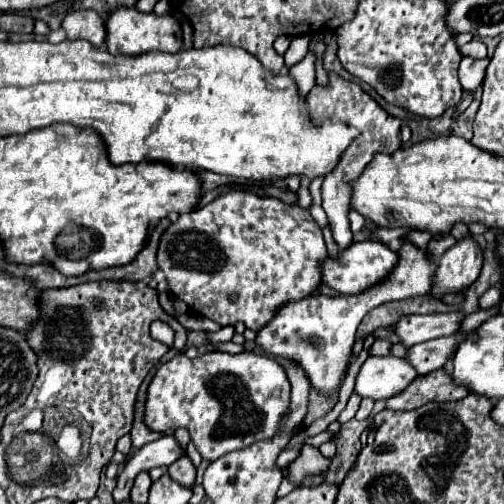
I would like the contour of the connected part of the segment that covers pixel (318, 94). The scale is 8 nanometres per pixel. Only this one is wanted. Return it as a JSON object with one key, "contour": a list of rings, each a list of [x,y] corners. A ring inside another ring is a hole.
{"contour":[[[329,73],[329,87],[315,85],[311,89],[311,93],[307,95],[307,101],[309,101],[309,107],[311,107],[311,117],[317,123],[327,119],[327,117],[333,117],[333,119],[339,119],[347,125],[357,127],[359,133],[361,133],[347,147],[347,151],[341,155],[337,167],[331,171],[331,175],[327,175],[323,179],[323,185],[321,185],[321,199],[323,199],[321,207],[327,213],[329,227],[333,231],[333,239],[337,241],[339,249],[343,249],[343,247],[349,247],[353,243],[353,233],[349,229],[349,219],[347,219],[349,201],[351,201],[351,183],[365,171],[365,167],[373,161],[373,157],[377,153],[391,155],[401,147],[401,135],[399,135],[401,119],[391,117],[389,113],[385,113],[359,85],[355,85],[351,81],[345,81],[335,73]]]}

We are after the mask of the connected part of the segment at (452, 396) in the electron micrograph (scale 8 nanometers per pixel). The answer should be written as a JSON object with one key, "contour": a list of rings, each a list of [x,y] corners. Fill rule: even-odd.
{"contour":[[[437,369],[429,375],[417,377],[405,391],[387,399],[389,409],[417,409],[429,401],[459,401],[469,395],[469,389],[455,383],[451,373]]]}

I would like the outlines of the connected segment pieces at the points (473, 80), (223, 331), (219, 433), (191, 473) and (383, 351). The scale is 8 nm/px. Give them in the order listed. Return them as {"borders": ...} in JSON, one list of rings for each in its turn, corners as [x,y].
{"borders":[[[[463,57],[461,67],[459,67],[461,87],[465,91],[475,91],[477,87],[481,87],[483,81],[485,81],[485,69],[487,69],[487,65],[489,65],[489,59]]],[[[221,327],[219,331],[207,333],[207,338],[212,343],[227,343],[233,337],[233,327]]],[[[223,351],[189,359],[177,353],[157,369],[149,385],[145,423],[157,433],[187,427],[201,457],[215,461],[231,451],[275,435],[281,417],[287,413],[289,393],[291,385],[287,375],[275,359],[255,353],[229,355]]],[[[181,457],[181,459],[177,459],[177,463],[169,465],[169,475],[177,483],[187,485],[187,487],[191,487],[195,483],[195,467],[193,467],[189,457]]],[[[377,339],[369,349],[369,353],[375,356],[387,356],[390,355],[392,343],[385,339]]]]}

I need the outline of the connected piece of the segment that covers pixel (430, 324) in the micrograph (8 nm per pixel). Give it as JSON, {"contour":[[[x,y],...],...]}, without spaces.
{"contour":[[[461,311],[451,313],[431,313],[431,315],[409,315],[395,323],[395,333],[401,337],[405,347],[423,343],[437,337],[447,337],[459,331],[465,315]]]}

